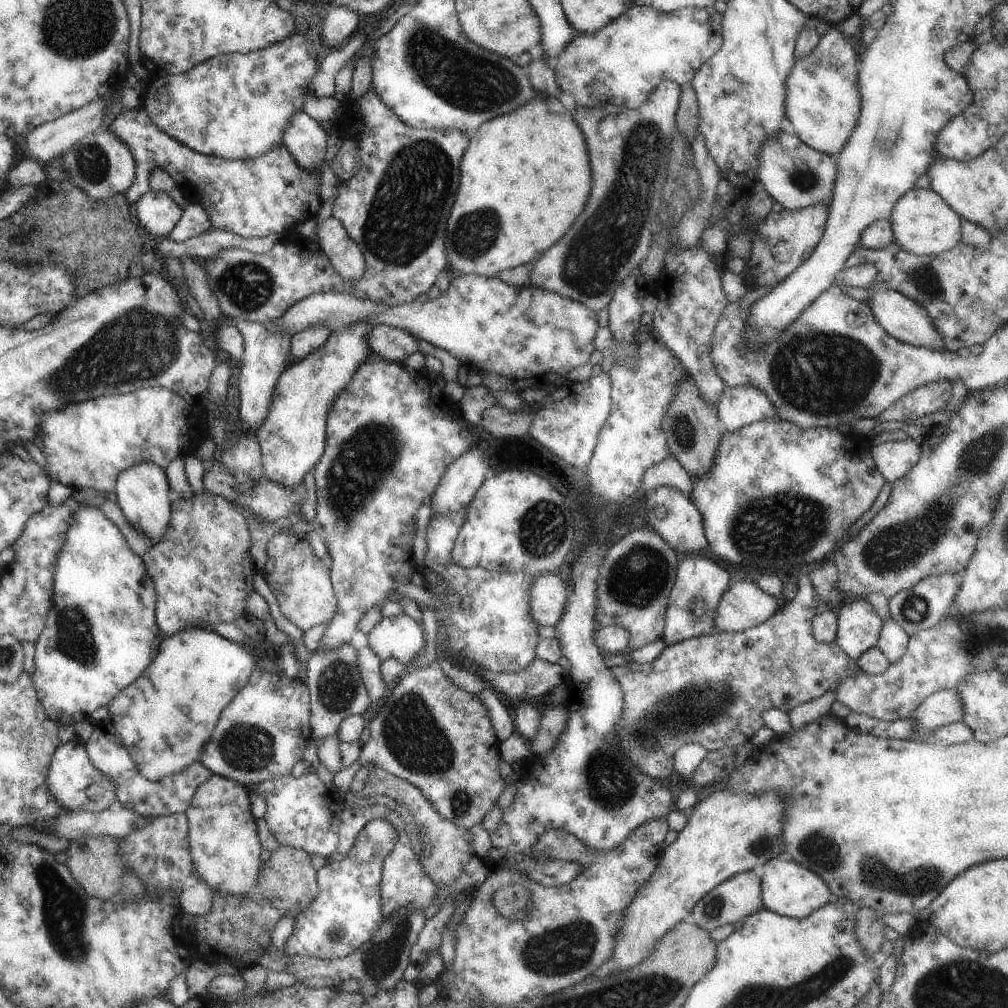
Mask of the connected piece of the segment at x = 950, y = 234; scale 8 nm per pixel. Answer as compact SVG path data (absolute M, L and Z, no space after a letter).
M912 188L896 202L888 220L894 242L912 254L937 256L962 241L963 219L934 190Z

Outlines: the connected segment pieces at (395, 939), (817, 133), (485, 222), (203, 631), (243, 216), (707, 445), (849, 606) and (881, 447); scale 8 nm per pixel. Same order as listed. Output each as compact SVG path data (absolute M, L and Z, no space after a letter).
M406 904L396 908L394 912L388 912L388 916L383 916L382 924L366 942L362 942L354 952L340 959L316 959L302 958L302 956L290 957L290 964L286 964L286 972L292 972L300 979L305 977L324 977L328 974L334 980L340 982L346 980L356 980L356 993L366 1000L372 1000L372 996L392 990L402 979L404 970L408 967L412 948L418 942L418 938L426 924L424 908L413 904Z
M834 26L819 36L818 47L796 63L785 83L785 112L796 136L814 150L836 157L861 112L858 85L858 54L852 40L844 37Z
M537 93L530 102L526 102L518 110L496 116L496 118L488 120L488 122L478 128L478 132L474 134L474 138L471 138L470 144L468 144L462 160L460 160L460 186L458 186L456 202L452 206L452 212L450 212L450 218L448 218L446 236L444 236L446 256L448 256L448 269L456 277L472 275L497 278L500 272L512 270L524 264L531 264L542 256L543 253L546 253L554 244L557 244L558 240L570 230L570 226L574 224L574 220L578 218L578 214L584 210L584 206L586 206L586 202L588 202L590 192L592 191L592 172L584 134L580 132L578 124L574 122L572 112L573 110L562 105L559 98L550 98Z
M190 626L163 637L160 652L146 672L106 704L109 712L108 727L120 736L121 744L136 762L138 772L142 772L142 776L148 780L161 780L200 759L220 718L220 710L224 710L224 706L242 691L256 669L256 661L241 644L226 640L210 628Z
M142 106L132 110L123 109L107 130L114 132L132 150L132 156L136 162L135 180L124 195L126 201L132 205L150 190L149 174L151 170L162 168L169 176L172 176L172 180L182 189L189 202L198 204L206 210L210 218L210 230L226 230L226 232L232 232L232 234L246 239L264 238L284 230L289 232L293 227L310 219L316 220L319 216L319 210L323 204L320 197L321 166L318 166L316 170L302 168L298 162L294 161L294 156L283 144L274 146L266 154L256 156L254 159L227 160L218 156L199 154L184 144L176 142L168 134L160 132L150 122L150 118Z
M691 379L680 384L678 396L670 402L666 416L662 418L662 429L666 432L673 458L691 478L706 476L714 465L718 446L721 445L725 431L718 419L715 406L710 406L700 398L700 392Z
M864 598L843 603L836 609L836 614L835 643L844 655L856 661L876 645L884 621Z
M910 437L896 442L871 444L871 456L875 467L886 483L900 481L921 458L921 445Z

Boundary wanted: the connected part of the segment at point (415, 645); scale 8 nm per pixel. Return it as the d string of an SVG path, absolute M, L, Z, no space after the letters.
M406 615L381 618L368 634L368 646L381 662L393 659L408 666L423 651L423 630Z

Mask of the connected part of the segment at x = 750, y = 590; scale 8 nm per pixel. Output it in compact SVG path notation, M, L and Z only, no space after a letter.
M747 577L726 590L716 608L715 629L742 632L765 622L786 603L781 596L764 593Z

